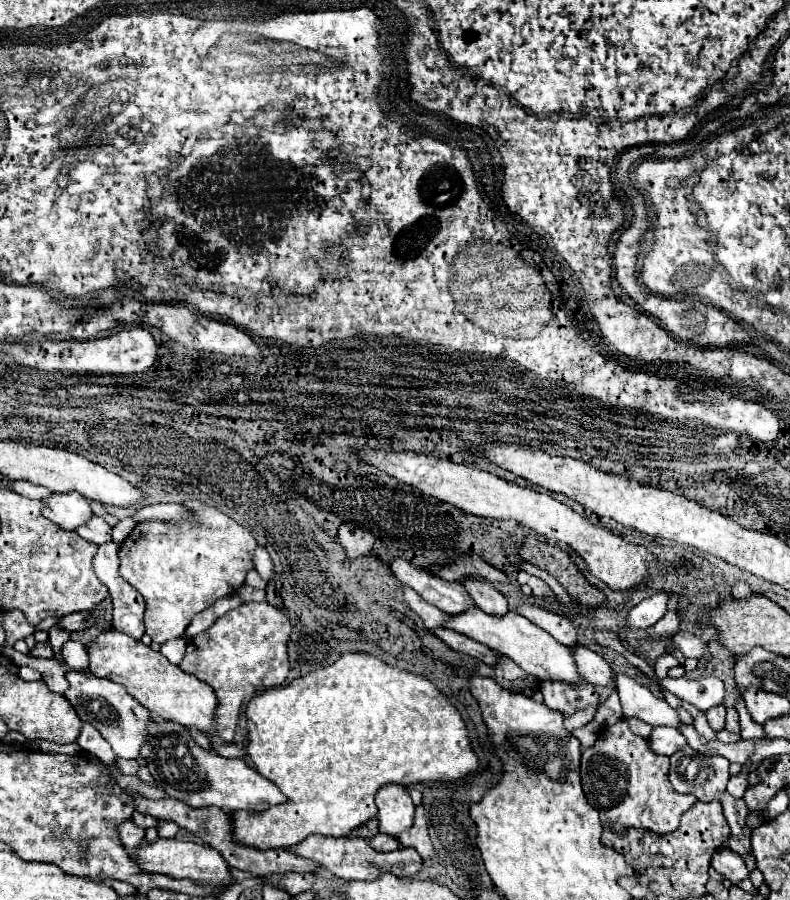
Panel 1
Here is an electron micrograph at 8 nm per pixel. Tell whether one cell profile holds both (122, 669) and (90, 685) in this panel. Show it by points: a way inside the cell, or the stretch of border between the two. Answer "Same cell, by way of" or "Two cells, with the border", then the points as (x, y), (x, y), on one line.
Two cells, with the border (88, 669), (95, 677), (111, 679), (111, 681), (123, 685), (129, 692), (129, 695), (132, 695), (141, 704)

